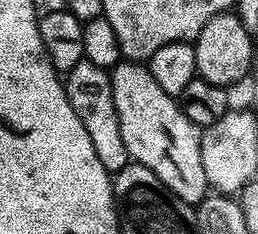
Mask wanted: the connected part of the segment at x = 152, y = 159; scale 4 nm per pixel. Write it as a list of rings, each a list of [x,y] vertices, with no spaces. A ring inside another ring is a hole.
[[[122,59],[109,72],[111,80],[111,94],[115,94],[115,114],[119,114],[119,131],[123,134],[123,146],[127,146],[130,157],[136,163],[147,166],[163,186],[167,186],[183,202],[198,205],[205,199],[210,191],[207,182],[207,174],[203,174],[203,158],[201,157],[201,133],[202,129],[183,114],[180,103],[174,97],[167,94],[167,90],[159,87],[159,82],[151,78],[148,67],[144,63]]]

